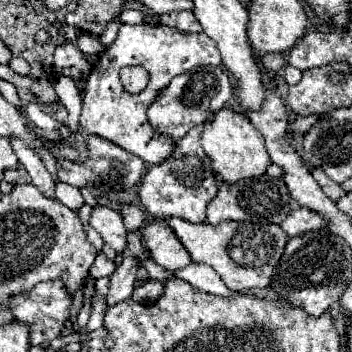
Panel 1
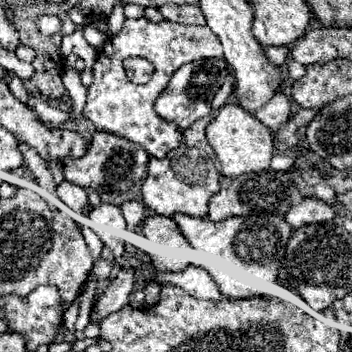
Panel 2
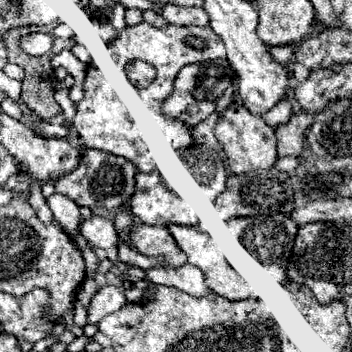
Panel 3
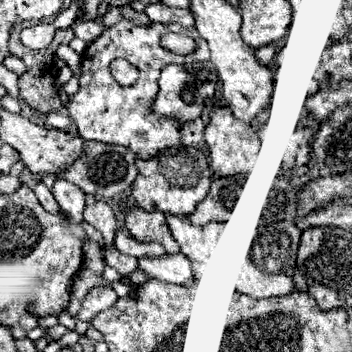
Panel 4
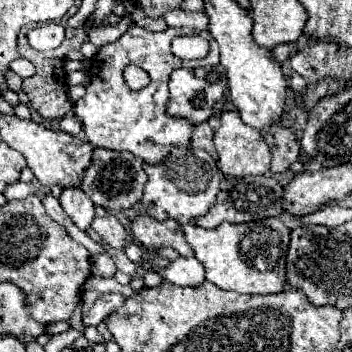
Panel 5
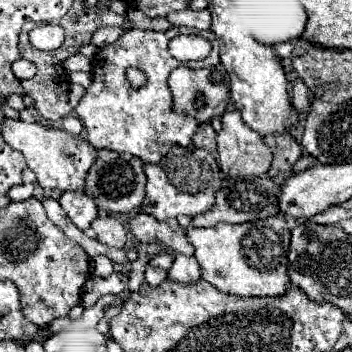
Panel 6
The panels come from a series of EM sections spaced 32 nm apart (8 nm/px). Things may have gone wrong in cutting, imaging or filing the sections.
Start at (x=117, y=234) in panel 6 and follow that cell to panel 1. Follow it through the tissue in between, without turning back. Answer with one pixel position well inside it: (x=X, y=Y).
(x=108, y=223)

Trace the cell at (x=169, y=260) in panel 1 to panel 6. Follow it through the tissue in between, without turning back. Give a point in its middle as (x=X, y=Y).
(x=146, y=229)

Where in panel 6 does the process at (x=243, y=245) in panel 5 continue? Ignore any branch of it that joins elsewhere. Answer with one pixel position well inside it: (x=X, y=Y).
(x=250, y=260)

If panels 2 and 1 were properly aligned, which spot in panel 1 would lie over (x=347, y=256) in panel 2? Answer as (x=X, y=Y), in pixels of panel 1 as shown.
(x=345, y=260)

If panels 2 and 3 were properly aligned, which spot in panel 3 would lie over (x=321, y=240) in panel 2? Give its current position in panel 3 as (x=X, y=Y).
(x=328, y=238)

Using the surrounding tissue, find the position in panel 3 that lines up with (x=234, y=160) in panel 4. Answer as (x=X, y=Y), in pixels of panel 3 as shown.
(x=250, y=156)

